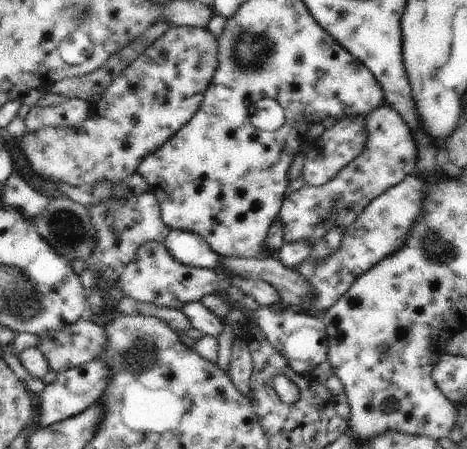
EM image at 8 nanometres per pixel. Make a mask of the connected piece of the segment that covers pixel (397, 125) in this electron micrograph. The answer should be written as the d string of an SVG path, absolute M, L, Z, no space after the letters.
M384 102L365 118L365 128L368 132L365 148L356 157L353 157L351 162L341 167L341 170L333 178L318 187L304 184L303 188L284 198L282 207L278 212L278 219L282 224L285 243L307 241L307 245L314 247L331 229L346 231L374 198L377 198L388 188L399 184L408 174L415 172L417 149L412 137L412 130L395 109Z

